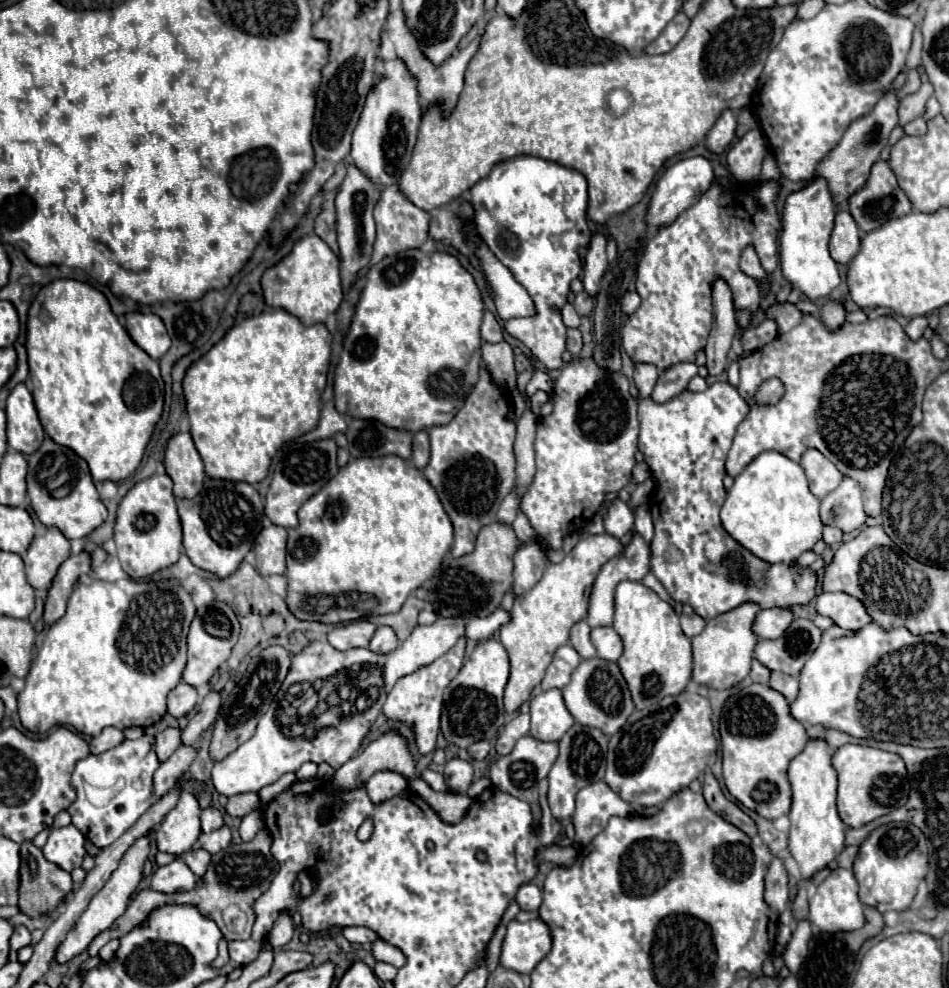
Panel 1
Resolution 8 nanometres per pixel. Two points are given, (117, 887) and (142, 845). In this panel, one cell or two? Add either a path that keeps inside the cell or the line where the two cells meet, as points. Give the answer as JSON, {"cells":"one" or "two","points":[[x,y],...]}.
{"cells":"one","points":[[129,867]]}

